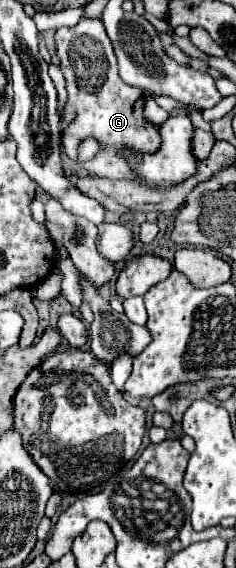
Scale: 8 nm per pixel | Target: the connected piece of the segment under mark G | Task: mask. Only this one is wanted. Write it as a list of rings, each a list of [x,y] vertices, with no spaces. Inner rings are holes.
[[[81,18],[73,28],[59,28],[55,34],[55,46],[57,46],[57,56],[61,60],[61,70],[65,74],[67,92],[69,92],[65,116],[61,120],[63,124],[61,144],[67,156],[73,162],[79,162],[77,160],[79,140],[83,140],[85,136],[95,136],[107,148],[99,152],[93,160],[79,162],[79,164],[85,170],[89,170],[91,176],[111,178],[111,180],[119,180],[119,178],[131,180],[131,170],[127,168],[127,162],[121,158],[119,148],[127,144],[137,152],[157,152],[161,144],[159,126],[151,124],[143,116],[143,104],[149,98],[147,92],[139,88],[131,88],[119,78],[113,46],[105,34],[101,20]]]

